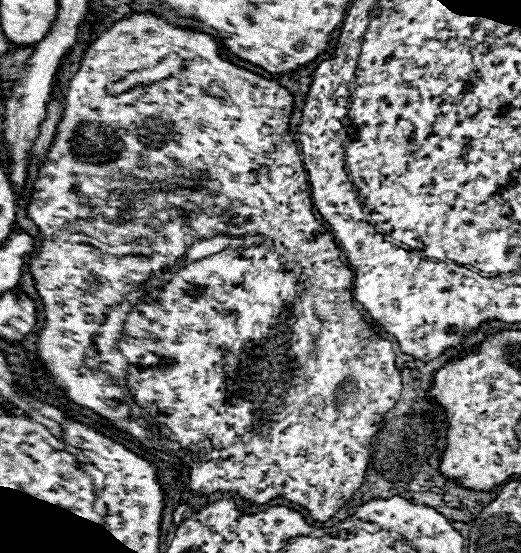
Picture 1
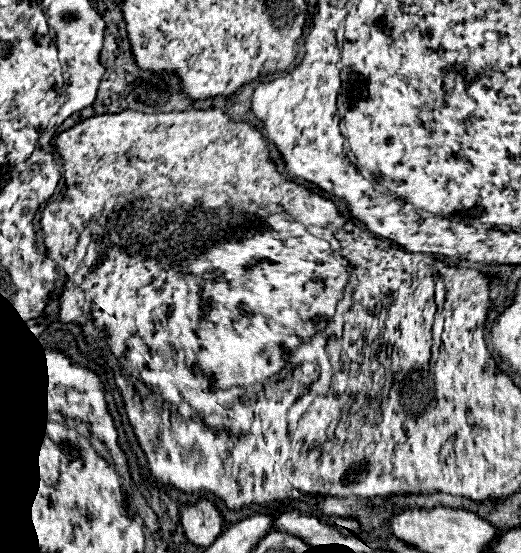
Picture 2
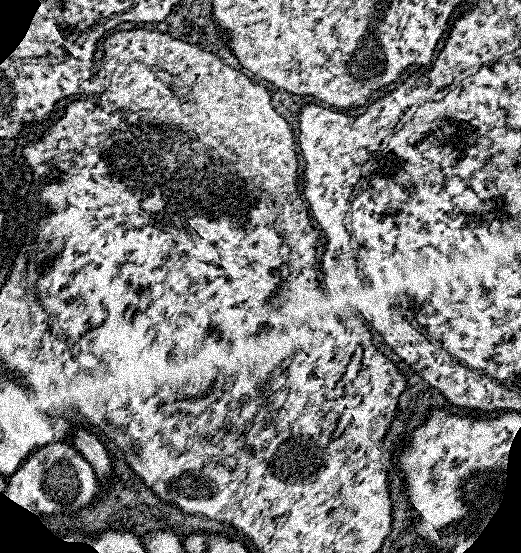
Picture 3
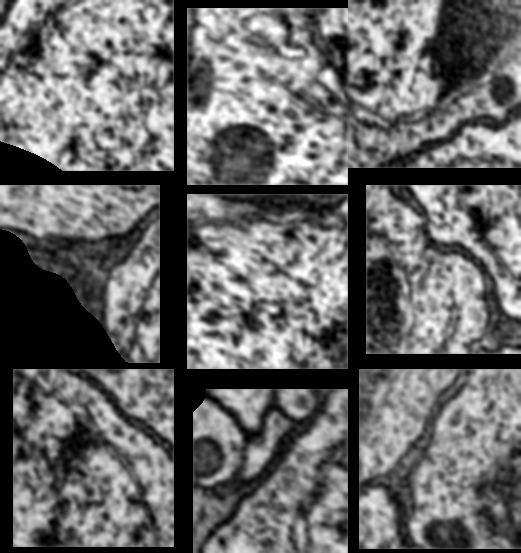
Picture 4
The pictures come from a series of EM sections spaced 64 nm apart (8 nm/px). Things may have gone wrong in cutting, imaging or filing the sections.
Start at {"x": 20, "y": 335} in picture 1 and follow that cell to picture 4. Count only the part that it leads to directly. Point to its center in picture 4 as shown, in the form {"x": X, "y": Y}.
{"x": 296, "y": 400}

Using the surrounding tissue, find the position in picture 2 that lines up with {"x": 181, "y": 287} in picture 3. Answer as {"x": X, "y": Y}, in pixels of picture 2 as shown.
{"x": 236, "y": 296}

